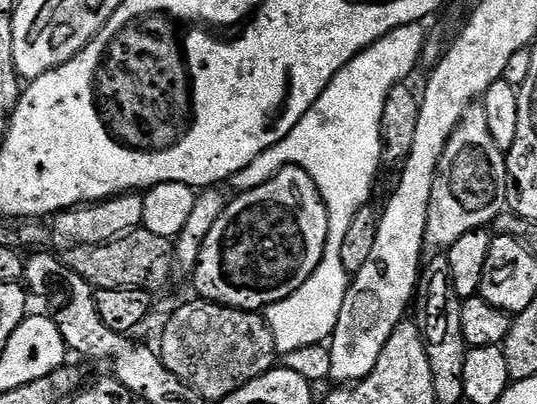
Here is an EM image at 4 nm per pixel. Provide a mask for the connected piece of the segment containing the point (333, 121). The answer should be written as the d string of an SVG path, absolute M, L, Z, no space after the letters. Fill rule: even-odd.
M423 23L398 26L390 30L390 34L386 34L378 42L374 42L368 48L363 48L349 64L342 66L342 70L338 70L338 74L334 74L326 90L316 99L314 106L306 110L298 126L294 126L294 130L290 130L286 138L282 138L277 144L270 146L262 154L258 154L254 162L238 170L238 174L234 174L230 181L231 187L236 187L237 193L249 192L270 182L270 178L274 178L283 168L288 168L293 164L306 170L323 191L324 205L328 210L328 241L326 250L322 254L322 262L318 270L314 270L312 277L302 282L302 286L298 286L294 294L290 294L290 298L277 304L271 304L266 310L266 319L274 334L274 346L277 353L290 352L285 360L283 357L283 365L294 370L296 374L300 374L302 378L306 378L311 384L318 384L318 381L324 379L327 381L332 374L329 347L316 344L322 343L323 340L324 343L331 341L332 331L338 326L338 314L342 314L342 302L348 293L350 273L346 270L346 266L342 266L342 241L346 238L350 222L354 222L354 214L358 214L358 210L365 208L371 201L368 199L372 196L372 187L376 184L376 175L380 172L380 164L382 165L384 155L382 110L386 106L386 94L390 94L394 85L405 83L409 79L407 76L415 70L416 63L421 63L424 44L430 38L430 32L427 32L424 27Z

